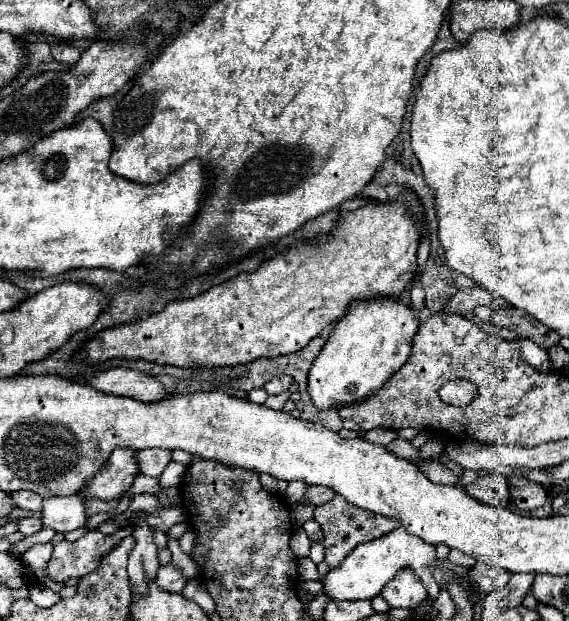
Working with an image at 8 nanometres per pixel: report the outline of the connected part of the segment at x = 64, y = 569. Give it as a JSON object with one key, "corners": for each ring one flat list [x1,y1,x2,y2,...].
{"corners":[[119,528,111,536,105,536,99,530,89,530,75,542,61,540,53,548,47,572,57,582,65,582,67,578,83,578,97,568,101,554,117,546,117,542,121,542,125,536,129,536,129,528]]}

